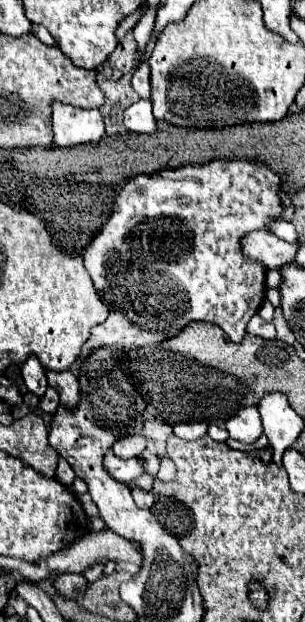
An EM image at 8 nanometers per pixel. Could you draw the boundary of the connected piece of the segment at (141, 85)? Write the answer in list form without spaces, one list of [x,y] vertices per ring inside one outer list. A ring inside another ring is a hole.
[[[141,63],[133,73],[133,89],[141,99],[151,99],[151,79],[149,79],[149,63]]]

